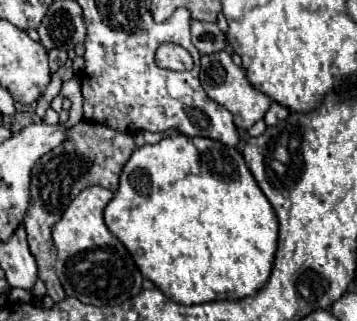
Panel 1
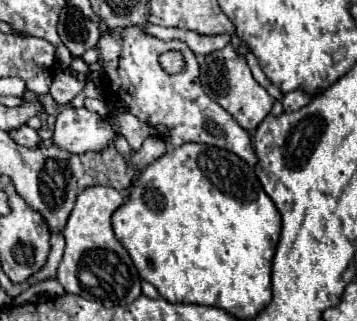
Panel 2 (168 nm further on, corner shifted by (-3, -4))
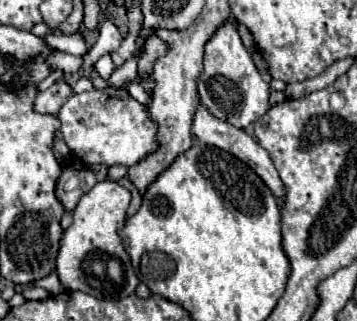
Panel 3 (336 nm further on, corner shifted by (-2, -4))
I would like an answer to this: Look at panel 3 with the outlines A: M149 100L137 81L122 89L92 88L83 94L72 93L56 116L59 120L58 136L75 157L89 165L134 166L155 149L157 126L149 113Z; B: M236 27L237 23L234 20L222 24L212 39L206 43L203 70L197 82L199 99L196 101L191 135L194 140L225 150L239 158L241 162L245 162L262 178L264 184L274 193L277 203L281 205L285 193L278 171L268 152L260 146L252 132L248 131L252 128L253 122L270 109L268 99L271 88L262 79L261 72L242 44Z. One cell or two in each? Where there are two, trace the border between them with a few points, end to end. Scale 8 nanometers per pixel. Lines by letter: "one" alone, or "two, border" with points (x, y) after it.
A: two, border (126, 88), (129, 95), (147, 106)
B: two, border (199, 99), (218, 118), (247, 130)

